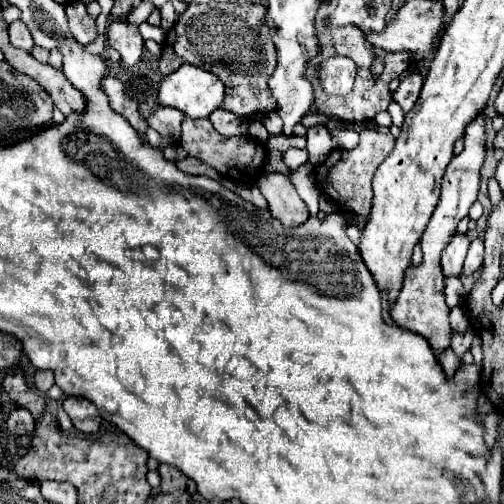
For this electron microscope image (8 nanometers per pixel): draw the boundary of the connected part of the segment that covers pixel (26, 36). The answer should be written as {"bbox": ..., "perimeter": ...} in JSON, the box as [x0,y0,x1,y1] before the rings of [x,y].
{"bbox":[8,20,34,52],"perimeter":[[[22,20],[12,22],[10,28],[8,28],[8,32],[10,32],[10,42],[12,42],[16,48],[22,48],[22,50],[28,50],[28,52],[34,48],[32,34],[30,34],[30,30],[24,26]]]}

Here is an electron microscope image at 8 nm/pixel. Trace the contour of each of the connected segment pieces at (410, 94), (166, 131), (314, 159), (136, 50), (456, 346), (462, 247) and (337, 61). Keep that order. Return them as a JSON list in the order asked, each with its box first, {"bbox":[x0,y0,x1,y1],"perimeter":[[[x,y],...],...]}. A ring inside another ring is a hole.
[{"bbox":[392,74,422,112],"perimeter":[[[408,74],[400,80],[400,86],[398,90],[392,94],[392,98],[402,106],[404,112],[410,112],[412,106],[416,104],[418,100],[418,94],[420,94],[420,88],[422,88],[422,76],[420,74]]]},{"bbox":[148,108,184,144],"perimeter":[[[158,108],[148,118],[148,124],[150,124],[150,128],[158,130],[164,140],[176,144],[180,140],[180,124],[182,124],[182,120],[184,120],[184,114],[180,114],[180,110]]]},{"bbox":[308,126,332,166],"perimeter":[[[314,126],[308,128],[308,156],[310,162],[314,166],[320,166],[324,162],[324,158],[328,158],[328,154],[332,152],[332,142],[330,142],[330,132],[326,126]]]},{"bbox":[108,20,144,66],"perimeter":[[[114,20],[108,28],[108,46],[118,50],[122,56],[122,62],[126,66],[134,66],[144,50],[144,40],[140,36],[138,26]]]},{"bbox":[450,330,472,358],"perimeter":[[[466,330],[464,334],[452,334],[452,344],[450,344],[450,348],[454,350],[454,354],[456,354],[458,358],[464,356],[464,352],[470,348],[470,344],[472,344],[472,332],[470,332],[470,330]]]},{"bbox":[440,234,470,276],"perimeter":[[[454,234],[450,238],[448,246],[442,252],[442,260],[440,260],[444,276],[460,276],[460,270],[462,270],[468,246],[470,246],[470,240],[466,236]]]},{"bbox":[318,56,358,96],"perimeter":[[[342,56],[326,58],[318,64],[318,80],[324,92],[334,96],[346,96],[354,86],[356,70],[358,68],[350,58],[342,58]]]}]

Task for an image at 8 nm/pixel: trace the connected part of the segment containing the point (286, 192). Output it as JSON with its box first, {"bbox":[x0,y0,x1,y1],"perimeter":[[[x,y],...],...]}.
{"bbox":[260,172,308,228],"perimeter":[[[270,172],[266,178],[260,178],[260,192],[268,200],[270,214],[280,220],[286,228],[300,226],[308,220],[308,208],[296,194],[294,186],[284,174]]]}

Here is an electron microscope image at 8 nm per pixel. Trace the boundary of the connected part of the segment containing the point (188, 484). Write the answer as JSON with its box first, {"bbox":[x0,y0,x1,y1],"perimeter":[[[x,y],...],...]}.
{"bbox":[158,464,196,494],"perimeter":[[[160,464],[158,474],[162,478],[162,482],[160,482],[162,492],[186,492],[186,494],[196,492],[196,484],[188,476],[180,474],[180,470],[176,470],[168,464]]]}

